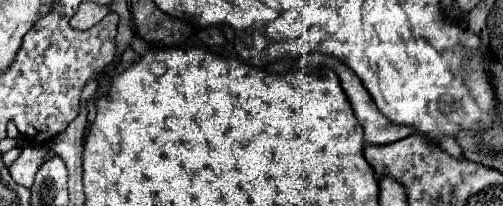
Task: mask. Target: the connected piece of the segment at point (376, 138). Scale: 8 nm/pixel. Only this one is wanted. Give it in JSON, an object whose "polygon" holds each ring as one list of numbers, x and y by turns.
{"polygon":[[328,57,328,59,324,59,324,67,334,69,336,75,340,77,340,85,342,85,344,93,348,95,360,125,364,127,364,141,366,143,386,145,386,143,394,143,394,141,404,139,414,133,412,127,402,127,402,125,390,123,390,119,378,111,376,103,372,103,372,97,368,95,368,91,360,83,360,79,342,61]]}

